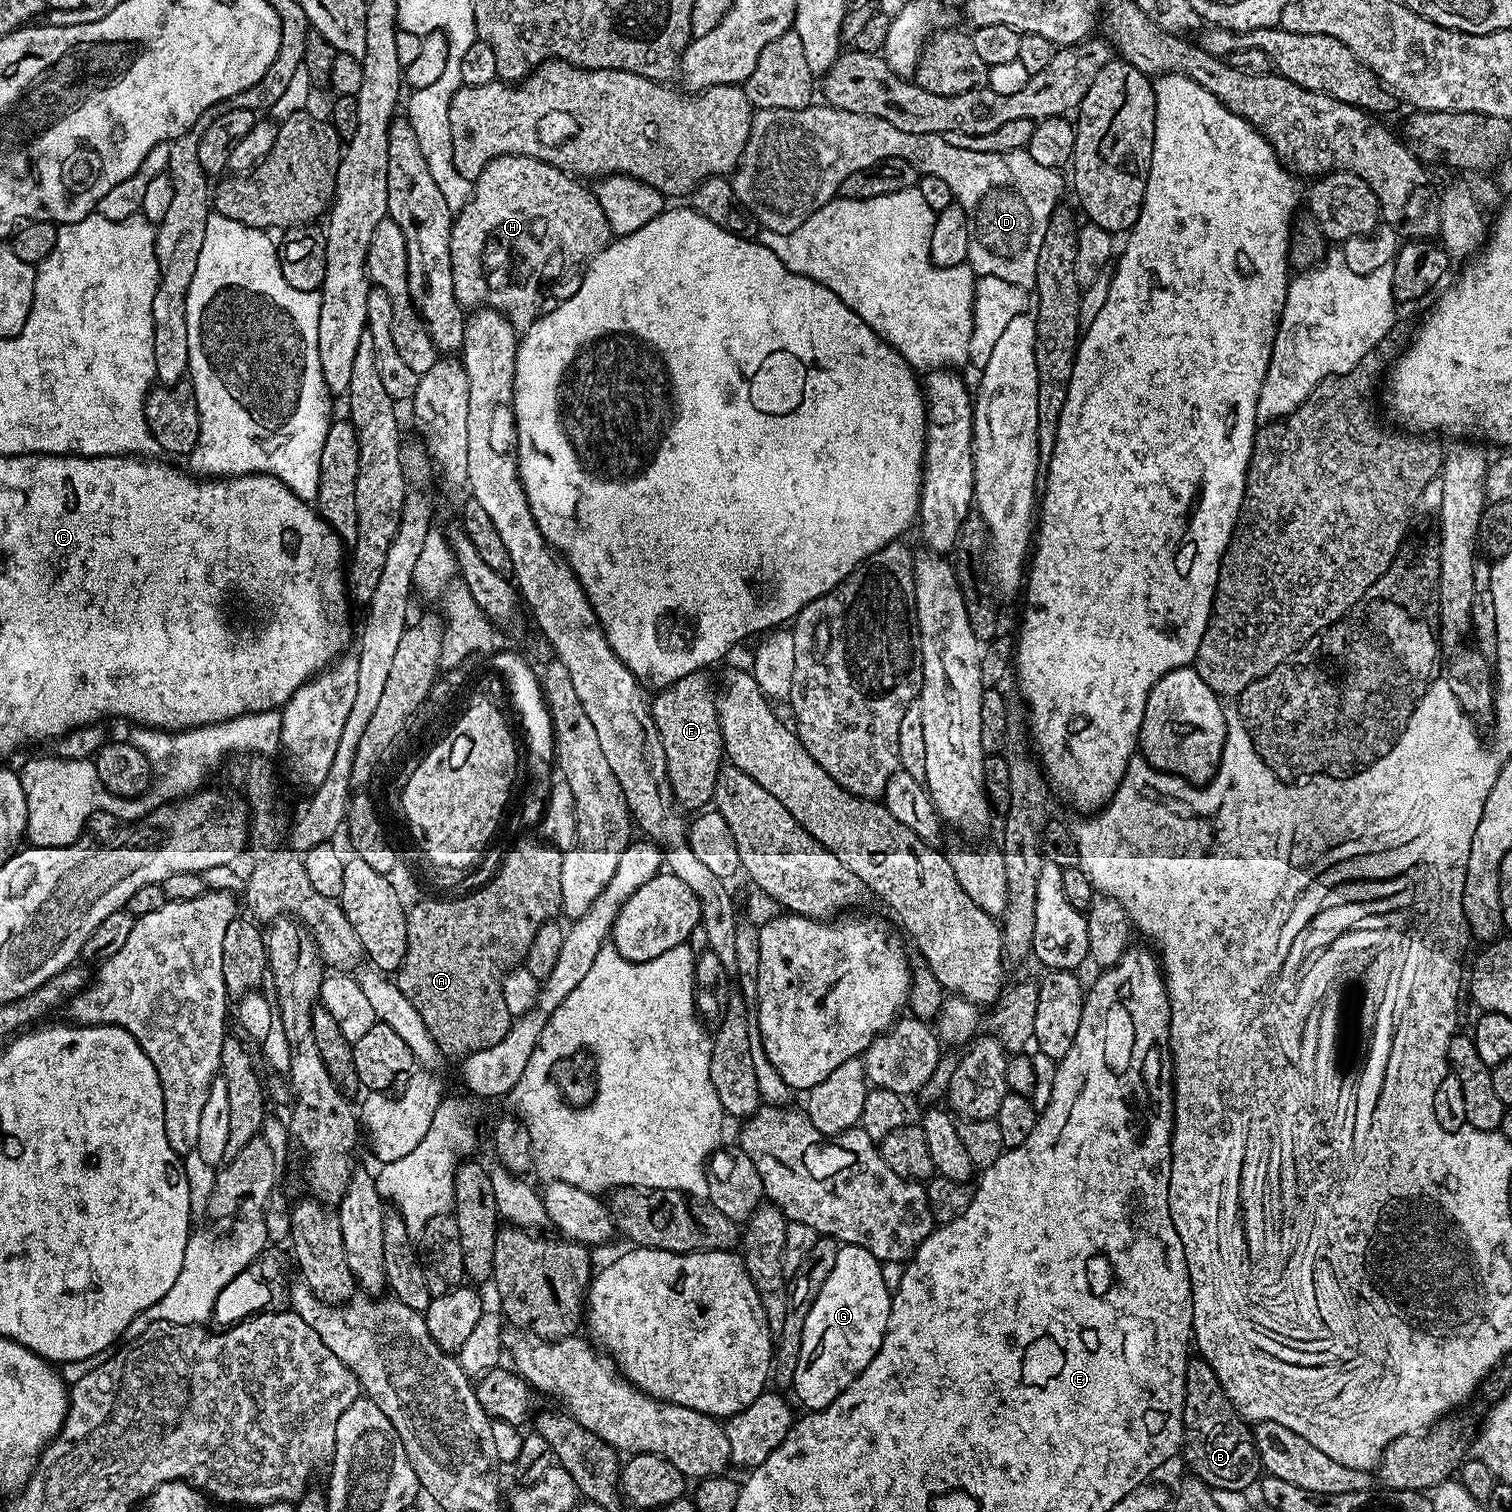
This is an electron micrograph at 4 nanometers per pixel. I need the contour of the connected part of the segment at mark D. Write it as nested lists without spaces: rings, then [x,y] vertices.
[[[809,106],[802,110],[782,110],[781,108],[778,110],[770,110],[769,108],[758,108],[752,113],[752,125],[750,126],[750,134],[746,138],[744,152],[740,155],[740,161],[736,163],[730,179],[738,202],[756,219],[756,223],[761,229],[769,232],[798,230],[798,226],[802,226],[802,222],[806,222],[806,218],[810,218],[810,214],[822,210],[822,206],[826,206],[831,200],[837,199],[842,182],[846,182],[846,177],[849,174],[854,174],[854,170],[862,170],[862,166],[871,166],[874,162],[882,162],[882,158],[906,158],[906,162],[914,165],[923,175],[943,178],[946,186],[950,186],[953,201],[959,204],[968,219],[970,246],[968,247],[966,263],[976,273],[977,277],[989,276],[990,278],[1002,278],[1002,282],[1010,282],[1014,286],[1025,290],[1031,289],[1035,285],[1036,271],[1038,270],[1038,250],[1042,250],[1042,238],[1046,238],[1046,226],[1061,203],[1060,195],[1063,194],[1064,188],[1066,192],[1065,177],[1063,180],[1060,177],[1061,173],[1057,169],[1047,168],[1046,166],[1041,166],[1039,162],[1034,162],[1034,158],[1030,158],[1027,150],[1003,152],[1002,154],[979,152],[978,150],[962,150],[962,146],[950,146],[950,142],[946,142],[944,135],[939,132],[935,132],[934,134],[906,134],[906,130],[898,130],[898,126],[890,126],[890,122],[882,122],[882,118],[878,118],[877,116],[854,114],[853,112],[847,112],[847,110],[838,110],[837,108],[829,108],[827,106],[816,107]]]

